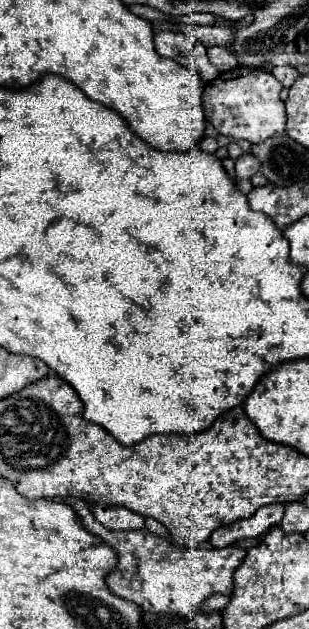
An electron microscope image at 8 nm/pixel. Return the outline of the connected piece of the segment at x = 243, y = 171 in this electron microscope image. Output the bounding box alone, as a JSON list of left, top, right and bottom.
[236,152,260,180]

